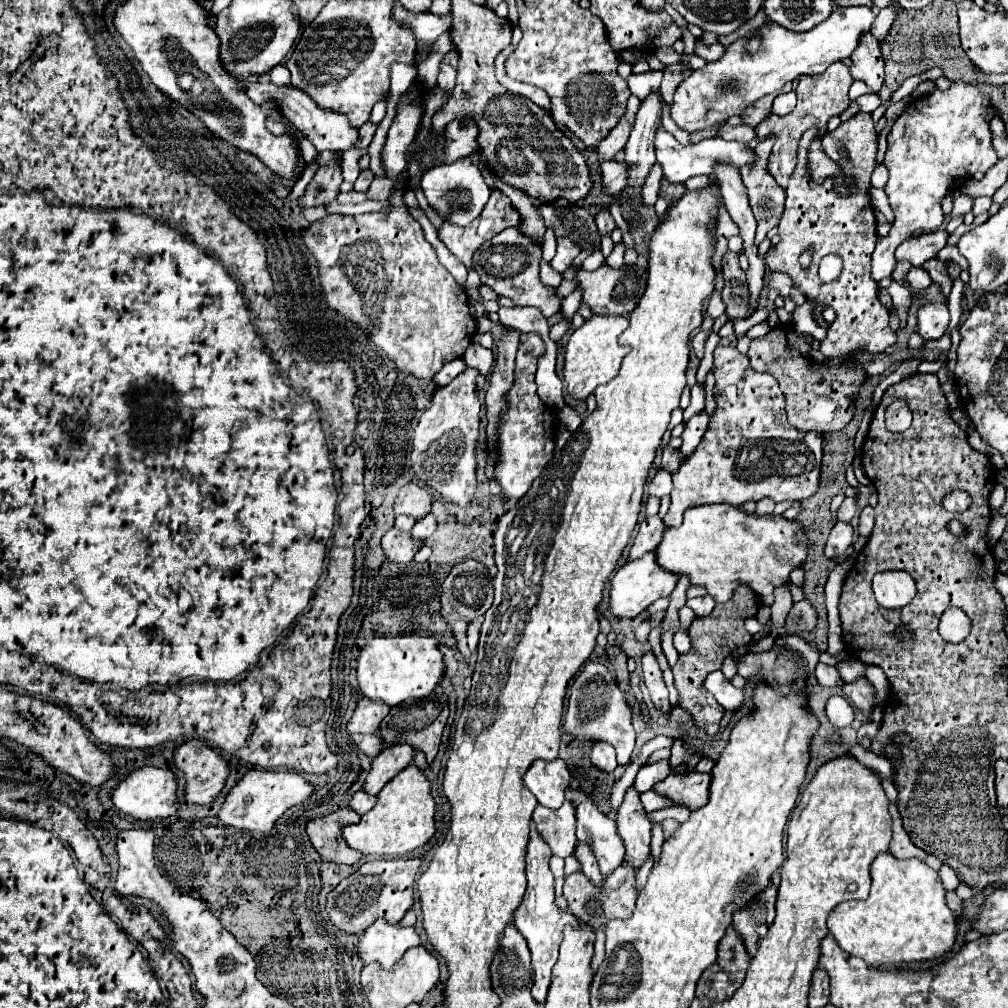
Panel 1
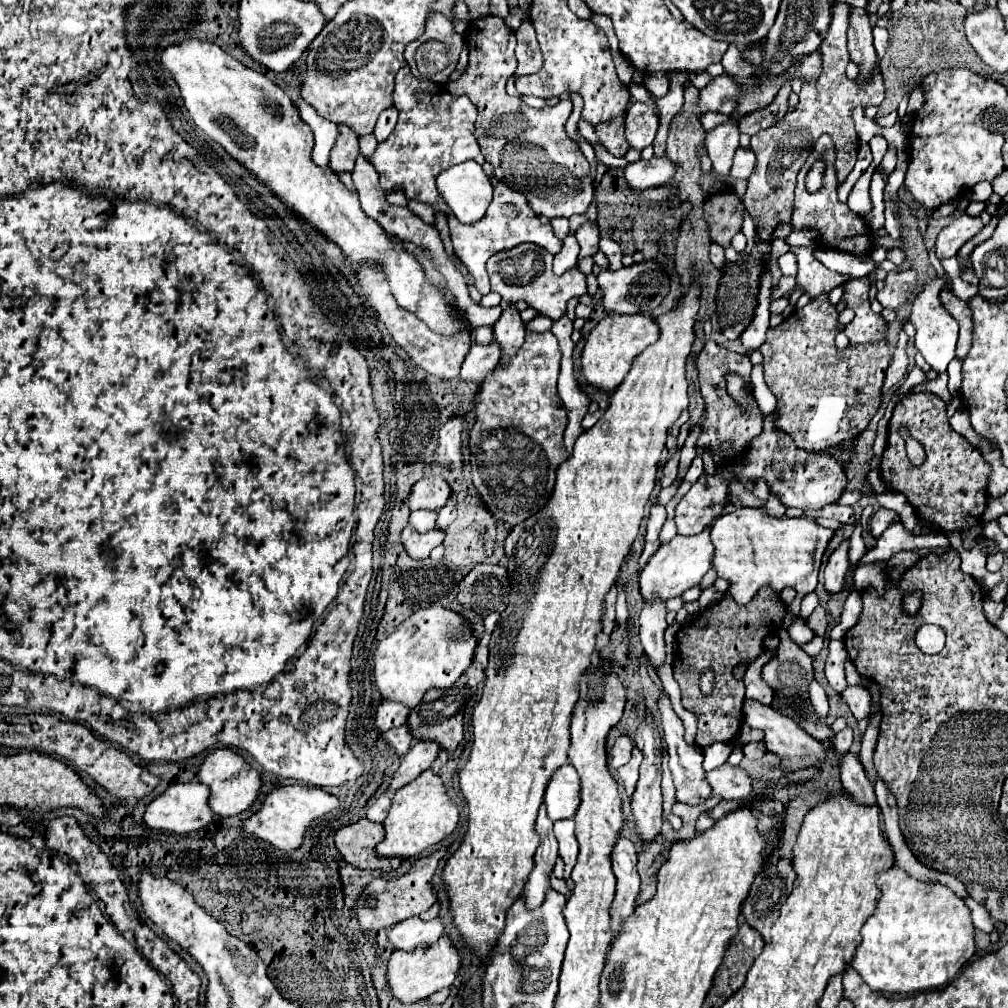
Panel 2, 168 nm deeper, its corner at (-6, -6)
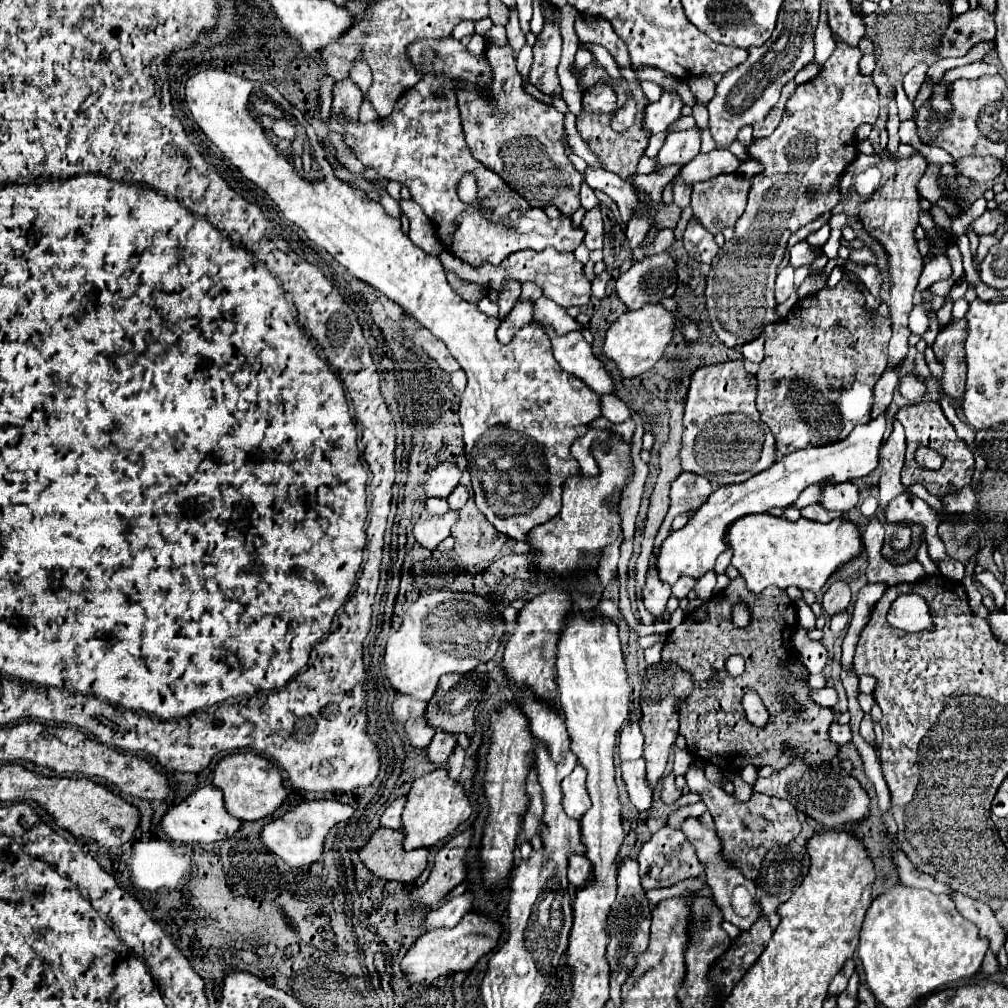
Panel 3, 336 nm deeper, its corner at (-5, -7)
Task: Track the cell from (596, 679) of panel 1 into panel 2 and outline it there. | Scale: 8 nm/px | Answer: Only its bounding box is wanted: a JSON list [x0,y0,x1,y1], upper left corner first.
[617,746,643,796]

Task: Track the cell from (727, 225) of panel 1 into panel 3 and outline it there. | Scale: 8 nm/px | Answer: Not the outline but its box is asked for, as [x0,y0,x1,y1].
[658,127,700,169]

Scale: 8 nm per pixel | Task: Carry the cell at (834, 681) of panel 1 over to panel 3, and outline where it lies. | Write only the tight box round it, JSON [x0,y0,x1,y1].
[860,713,878,753]

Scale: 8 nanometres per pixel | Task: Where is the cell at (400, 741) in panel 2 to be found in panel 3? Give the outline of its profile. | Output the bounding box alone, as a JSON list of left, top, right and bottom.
[406,717,436,747]

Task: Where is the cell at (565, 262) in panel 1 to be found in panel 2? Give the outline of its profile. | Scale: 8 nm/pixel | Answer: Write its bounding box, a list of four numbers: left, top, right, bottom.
[575,222,599,258]

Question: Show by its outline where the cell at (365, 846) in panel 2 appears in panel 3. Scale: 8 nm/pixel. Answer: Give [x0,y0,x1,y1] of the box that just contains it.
[360,827,428,883]

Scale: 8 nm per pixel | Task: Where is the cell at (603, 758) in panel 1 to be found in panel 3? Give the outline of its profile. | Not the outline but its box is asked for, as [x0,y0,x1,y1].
[618,721,644,761]

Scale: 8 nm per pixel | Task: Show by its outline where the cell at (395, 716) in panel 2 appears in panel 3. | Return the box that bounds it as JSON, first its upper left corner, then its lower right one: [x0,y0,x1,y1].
[394,695,428,723]

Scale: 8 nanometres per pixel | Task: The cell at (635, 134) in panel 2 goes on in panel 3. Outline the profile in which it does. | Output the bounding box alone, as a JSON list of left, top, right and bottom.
[644,91,684,133]

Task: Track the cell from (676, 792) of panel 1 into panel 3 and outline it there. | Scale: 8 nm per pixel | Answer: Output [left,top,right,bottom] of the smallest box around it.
[754,755,870,829]

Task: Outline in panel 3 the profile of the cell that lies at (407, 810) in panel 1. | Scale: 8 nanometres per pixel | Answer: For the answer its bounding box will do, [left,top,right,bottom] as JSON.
[402,769,472,851]

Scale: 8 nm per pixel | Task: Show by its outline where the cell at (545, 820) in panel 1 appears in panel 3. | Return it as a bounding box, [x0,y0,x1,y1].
[568,855,594,889]

